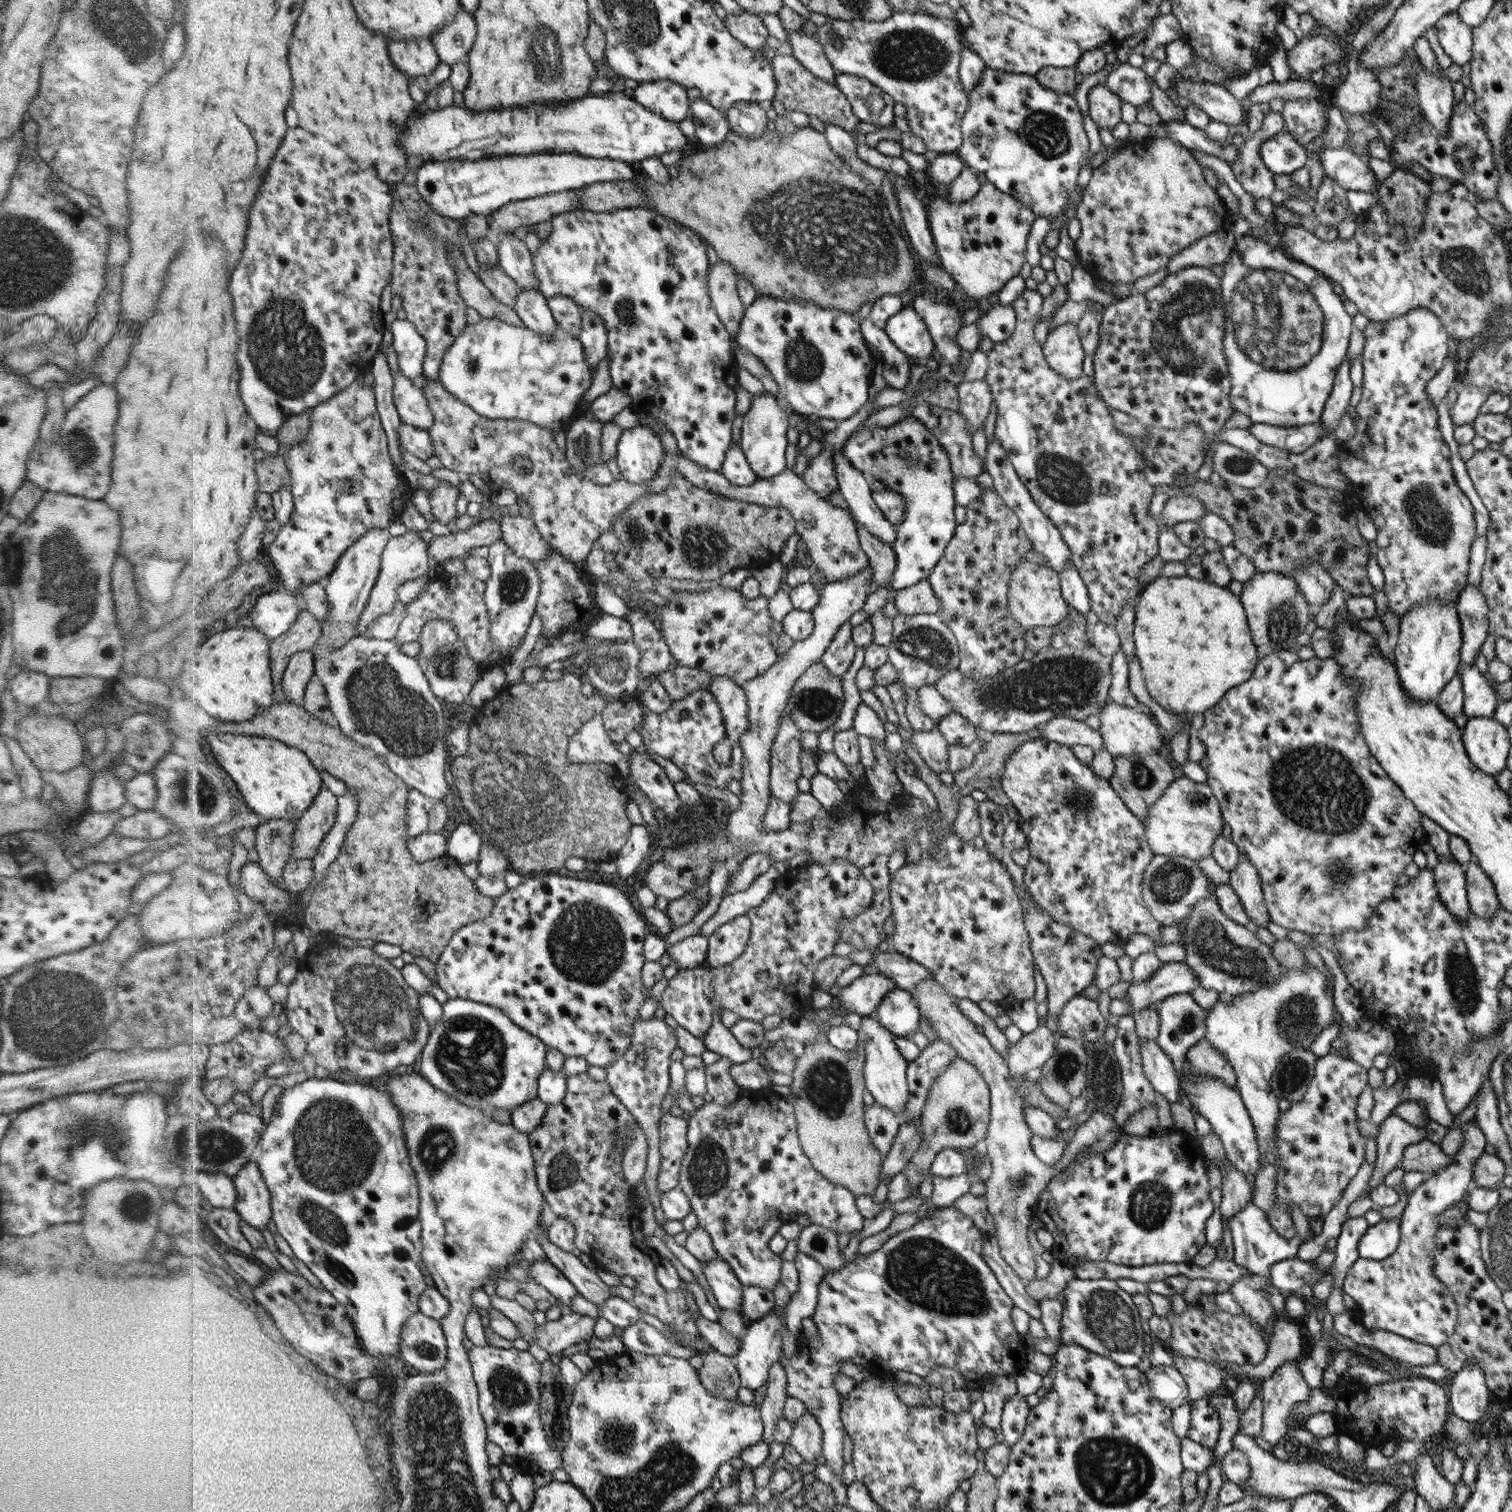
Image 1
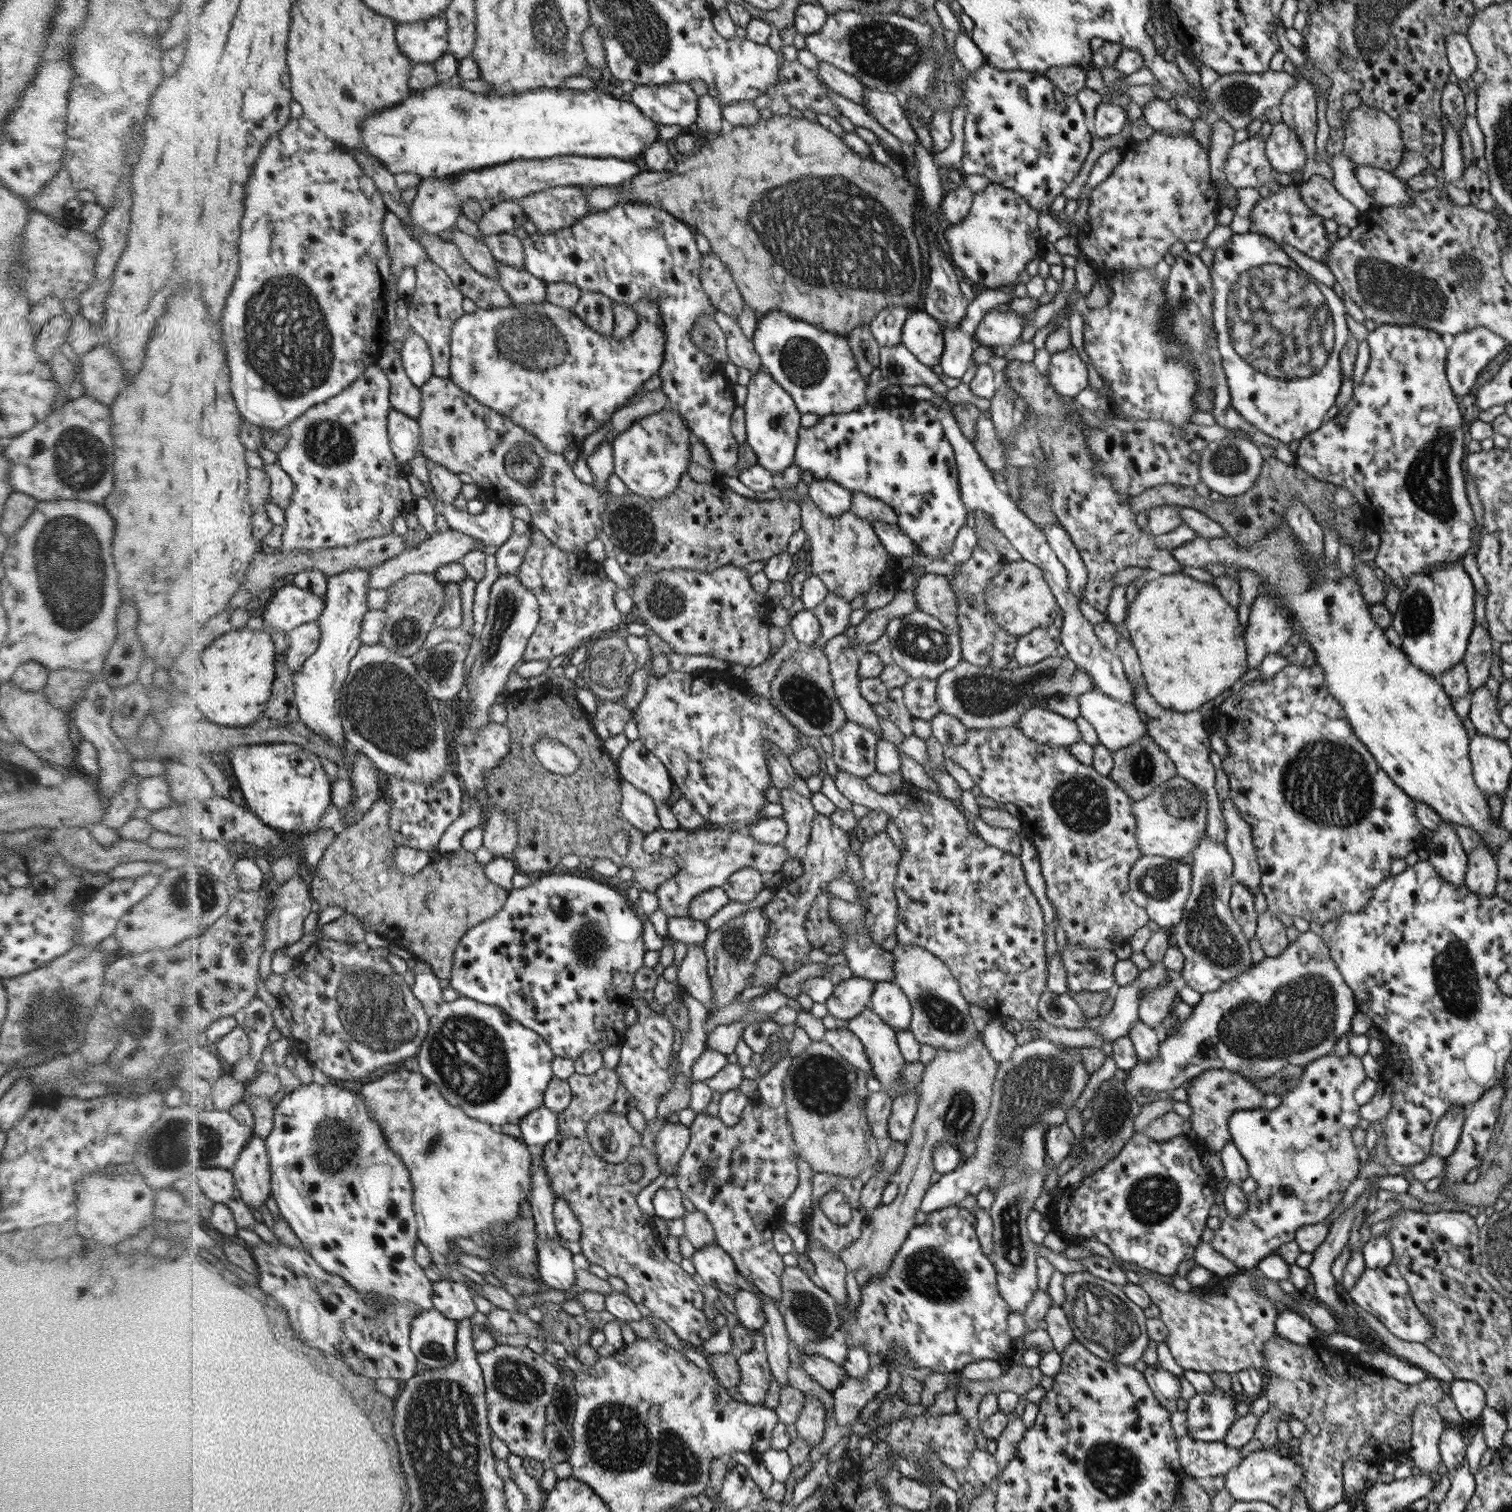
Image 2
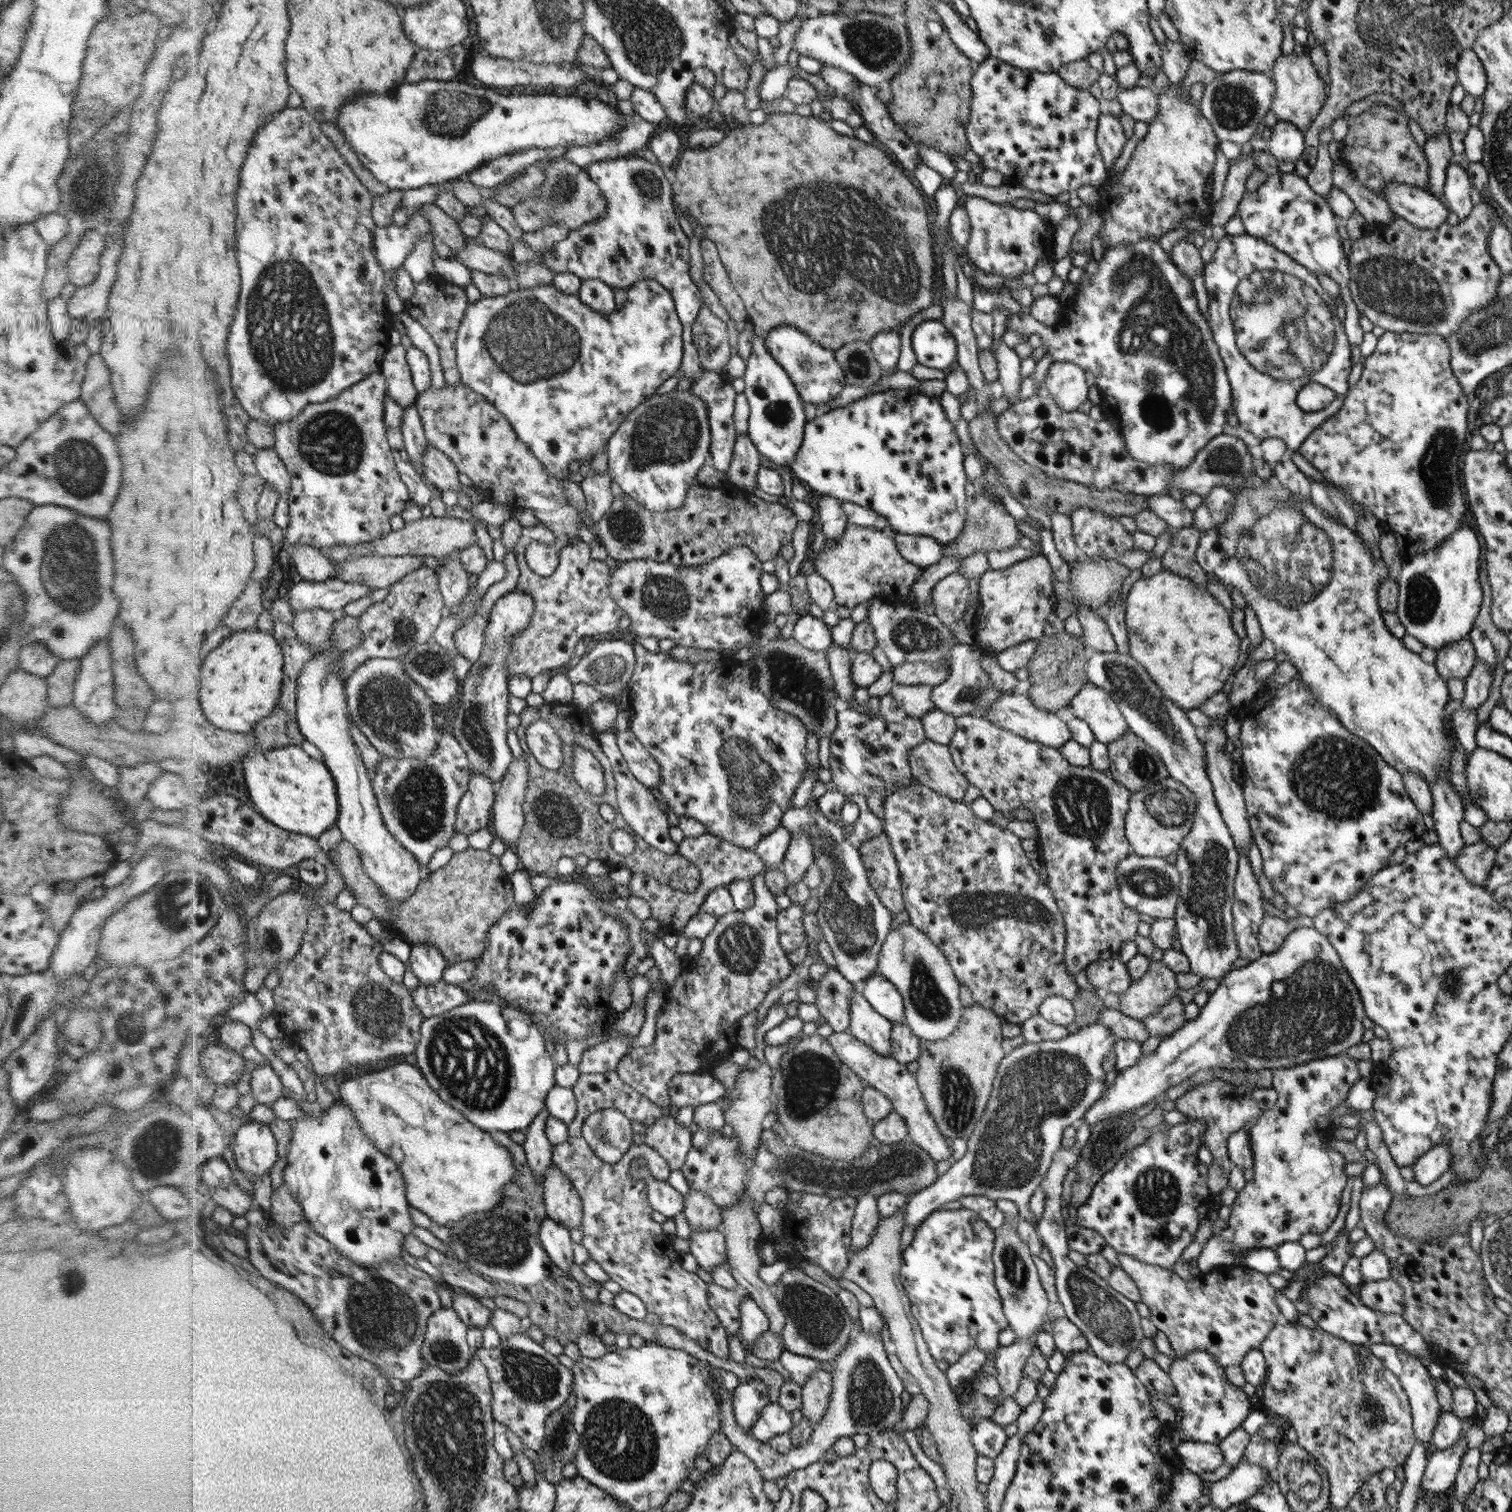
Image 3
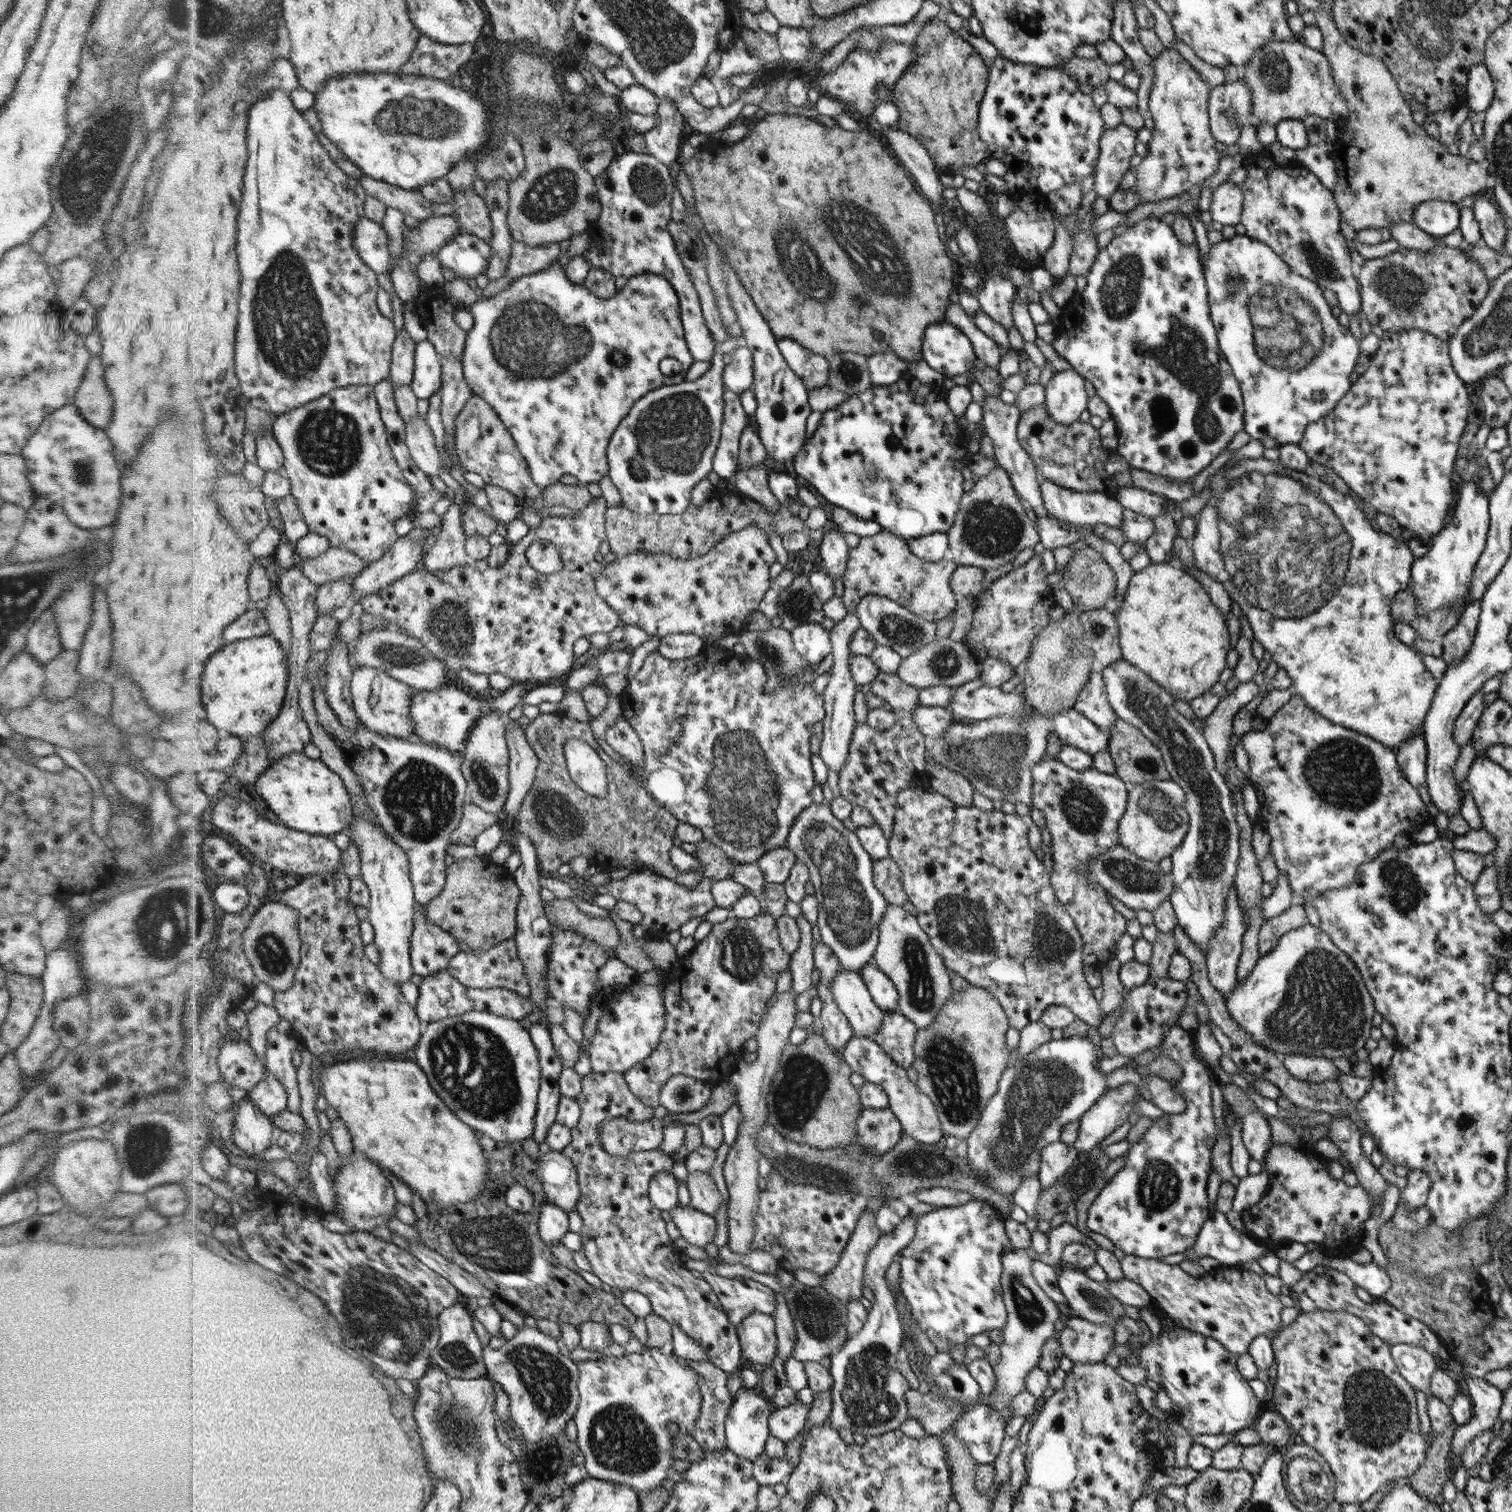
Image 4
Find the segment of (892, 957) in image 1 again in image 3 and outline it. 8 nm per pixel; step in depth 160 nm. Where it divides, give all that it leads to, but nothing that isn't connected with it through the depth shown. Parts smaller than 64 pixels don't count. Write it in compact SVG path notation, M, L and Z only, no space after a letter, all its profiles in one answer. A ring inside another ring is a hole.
M816 803L815 806L806 805L800 808L792 806L783 814L782 825L791 834L794 831L808 831L811 836L814 863L821 868L823 874L822 881L813 892L819 902L818 910L815 913L816 920L818 920L820 930L824 935L824 941L830 946L834 960L836 960L837 970L851 983L860 984L871 975L878 973L878 954L890 933L893 915L882 905L876 892L870 887L859 847L844 837L842 828L836 825L835 821L828 820Z

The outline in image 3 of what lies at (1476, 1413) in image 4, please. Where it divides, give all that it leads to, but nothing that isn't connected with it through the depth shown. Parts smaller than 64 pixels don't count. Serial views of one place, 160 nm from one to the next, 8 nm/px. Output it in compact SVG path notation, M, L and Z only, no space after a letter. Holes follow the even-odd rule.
M1473 1421L1466 1423L1460 1433L1460 1441L1452 1448L1433 1450L1430 1452L1426 1468L1421 1478L1421 1490L1428 1493L1443 1493L1454 1484L1459 1471L1463 1454L1468 1450L1467 1431L1472 1427Z

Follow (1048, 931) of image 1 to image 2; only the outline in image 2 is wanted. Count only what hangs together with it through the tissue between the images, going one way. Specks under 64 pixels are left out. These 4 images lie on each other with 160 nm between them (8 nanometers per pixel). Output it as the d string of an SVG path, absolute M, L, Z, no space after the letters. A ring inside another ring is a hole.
M1064 946L1064 950L1060 952L1060 958L1067 972L1066 982L1068 983L1069 992L1071 992L1071 994L1080 991L1110 991L1113 993L1118 988L1115 982L1114 972L1116 962L1119 960L1114 951L1092 950L1092 948L1070 948L1070 946Z

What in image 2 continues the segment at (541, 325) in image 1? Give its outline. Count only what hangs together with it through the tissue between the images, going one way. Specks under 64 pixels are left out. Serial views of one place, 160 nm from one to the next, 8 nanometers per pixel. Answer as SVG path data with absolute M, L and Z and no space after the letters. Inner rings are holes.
M497 260L500 273L500 284L510 295L511 302L518 306L540 304L547 300L546 282L532 276L524 268L514 268L501 264Z

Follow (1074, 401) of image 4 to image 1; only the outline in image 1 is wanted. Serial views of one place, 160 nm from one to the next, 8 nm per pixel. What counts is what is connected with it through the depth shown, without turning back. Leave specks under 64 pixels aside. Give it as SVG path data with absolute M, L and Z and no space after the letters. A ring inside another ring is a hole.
M1066 322L1052 329L1041 346L1050 368L1069 381L1082 377L1084 350L1080 344L1077 324Z

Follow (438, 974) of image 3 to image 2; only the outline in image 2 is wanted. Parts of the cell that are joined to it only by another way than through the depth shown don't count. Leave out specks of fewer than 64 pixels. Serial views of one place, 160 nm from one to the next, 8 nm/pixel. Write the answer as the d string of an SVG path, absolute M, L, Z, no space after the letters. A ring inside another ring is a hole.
M417 958L416 968L417 981L413 988L410 988L424 1003L428 1014L436 1016L437 1007L443 1003L440 979L435 975L435 970L430 963Z

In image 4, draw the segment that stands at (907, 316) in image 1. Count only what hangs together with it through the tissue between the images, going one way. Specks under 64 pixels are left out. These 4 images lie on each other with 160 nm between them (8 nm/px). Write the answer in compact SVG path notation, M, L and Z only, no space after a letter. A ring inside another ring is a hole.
M946 320L928 326L924 333L922 358L946 378L964 372L971 374L979 366L970 337Z

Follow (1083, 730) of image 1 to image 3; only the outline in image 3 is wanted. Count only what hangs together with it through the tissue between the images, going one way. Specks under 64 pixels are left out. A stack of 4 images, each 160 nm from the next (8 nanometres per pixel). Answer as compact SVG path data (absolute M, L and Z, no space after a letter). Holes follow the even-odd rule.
M1006 692L1001 694L987 710L985 717L996 726L1007 727L1014 734L1051 747L1061 747L1072 738L1067 722L1056 713L1039 709L1026 694Z

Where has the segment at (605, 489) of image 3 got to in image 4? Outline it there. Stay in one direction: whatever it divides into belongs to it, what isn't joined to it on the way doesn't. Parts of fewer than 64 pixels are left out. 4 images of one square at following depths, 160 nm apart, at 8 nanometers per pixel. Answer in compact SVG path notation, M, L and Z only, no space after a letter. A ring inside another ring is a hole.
M600 495L599 497L591 497L591 501L586 509L582 512L573 514L573 516L565 516L564 518L551 518L541 517L541 524L538 528L530 528L528 534L520 540L517 545L512 547L512 551L507 558L507 561L502 565L494 568L488 568L483 572L477 571L473 566L473 561L467 561L467 564L460 568L449 568L443 574L434 574L426 568L419 572L412 572L407 574L404 578L395 582L390 588L379 592L378 594L370 594L362 598L361 603L365 608L365 612L372 613L373 615L380 615L387 621L396 623L400 629L404 629L406 634L419 638L424 641L424 644L434 653L437 659L440 659L446 665L446 668L453 676L460 669L468 667L469 671L476 674L492 674L500 673L508 676L513 682L526 682L530 680L549 682L553 678L558 678L562 674L566 674L570 670L570 664L572 664L572 646L578 638L584 638L596 632L604 632L604 634L616 634L616 630L620 630L620 615L616 614L616 611L611 605L598 593L598 587L596 581L599 574L604 570L606 561L600 562L600 546L604 546L604 542L608 542L608 532L606 531L606 499ZM533 540L544 540L552 544L558 553L560 553L563 560L563 567L560 572L553 572L552 574L542 574L531 568L528 564L525 553L528 550L528 546L532 544Z

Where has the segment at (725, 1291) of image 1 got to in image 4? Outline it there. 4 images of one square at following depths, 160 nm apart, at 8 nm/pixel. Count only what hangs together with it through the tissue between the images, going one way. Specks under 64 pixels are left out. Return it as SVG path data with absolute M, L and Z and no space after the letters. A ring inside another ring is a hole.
M678 1204L670 1210L672 1220L678 1227L680 1237L689 1244L705 1248L713 1243L716 1236L716 1219L709 1214L704 1214L690 1205L682 1207Z

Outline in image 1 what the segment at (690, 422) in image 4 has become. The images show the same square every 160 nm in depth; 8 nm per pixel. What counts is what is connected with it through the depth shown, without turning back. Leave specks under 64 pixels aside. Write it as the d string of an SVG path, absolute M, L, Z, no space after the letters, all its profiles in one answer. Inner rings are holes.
M640 425L623 430L617 445L615 460L622 479L638 486L654 482L666 461L659 436L652 428Z

